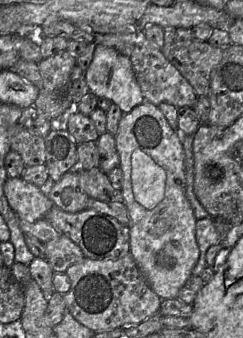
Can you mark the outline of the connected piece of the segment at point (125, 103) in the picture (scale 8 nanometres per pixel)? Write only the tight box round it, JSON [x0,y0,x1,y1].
[85,46,145,114]

